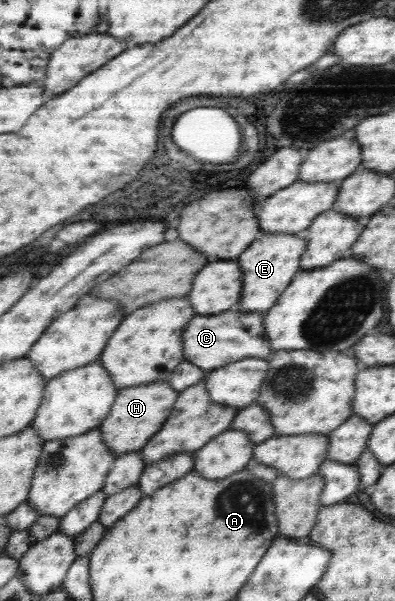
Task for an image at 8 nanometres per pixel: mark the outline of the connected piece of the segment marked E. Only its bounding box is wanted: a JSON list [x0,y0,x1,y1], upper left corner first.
[234,233,305,315]

